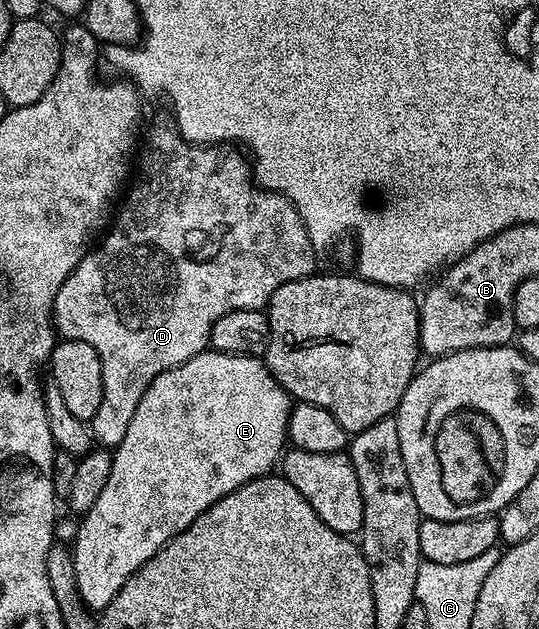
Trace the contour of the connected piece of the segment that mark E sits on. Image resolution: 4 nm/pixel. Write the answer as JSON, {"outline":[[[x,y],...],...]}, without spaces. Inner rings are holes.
{"outline":[[[204,350],[193,358],[189,358],[189,362],[185,362],[181,366],[173,366],[169,370],[157,374],[157,378],[153,378],[149,390],[145,390],[145,394],[141,394],[141,402],[137,402],[137,410],[133,413],[133,419],[129,421],[129,434],[125,434],[125,438],[121,438],[121,442],[113,449],[109,482],[105,482],[105,490],[101,490],[97,502],[93,502],[91,509],[82,513],[81,519],[78,521],[79,532],[73,543],[75,573],[77,574],[79,596],[88,609],[101,610],[105,606],[109,606],[109,602],[113,602],[117,590],[121,590],[121,586],[125,586],[128,578],[138,568],[145,566],[145,562],[149,562],[149,558],[153,558],[153,554],[157,554],[157,550],[161,550],[173,537],[184,532],[202,512],[209,510],[209,506],[213,506],[213,502],[217,502],[225,494],[245,486],[245,482],[268,475],[274,469],[271,467],[274,464],[276,467],[284,455],[285,445],[288,443],[287,423],[292,407],[292,397],[288,396],[286,390],[277,382],[277,378],[273,378],[266,363],[258,356],[238,356],[237,354]]]}

